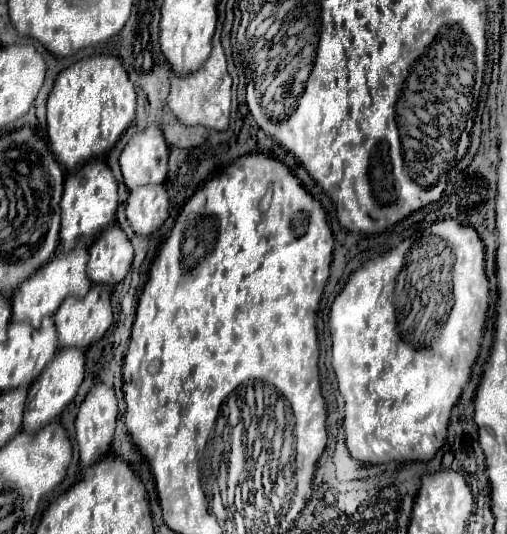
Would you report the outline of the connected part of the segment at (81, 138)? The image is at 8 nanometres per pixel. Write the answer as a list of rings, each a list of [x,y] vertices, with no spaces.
[[[109,55],[84,58],[64,69],[56,77],[54,87],[48,95],[46,117],[48,117],[50,149],[52,149],[52,153],[56,153],[60,163],[68,169],[78,167],[84,161],[90,161],[92,157],[102,157],[114,147],[118,137],[128,129],[130,121],[134,119],[134,111],[136,111],[136,91],[130,85],[128,73],[120,65],[120,59]]]

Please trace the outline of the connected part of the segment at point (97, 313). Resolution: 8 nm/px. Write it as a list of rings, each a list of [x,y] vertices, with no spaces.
[[[92,283],[90,291],[76,299],[66,297],[60,309],[54,313],[54,323],[58,331],[58,345],[60,347],[88,347],[92,341],[98,341],[112,323],[112,307],[110,307],[110,293],[112,287],[104,283]]]

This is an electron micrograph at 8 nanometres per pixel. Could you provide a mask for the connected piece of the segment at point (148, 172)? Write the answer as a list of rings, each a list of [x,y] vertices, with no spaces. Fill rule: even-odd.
[[[148,125],[134,133],[120,155],[122,177],[128,189],[162,183],[166,179],[170,147],[158,125]]]

